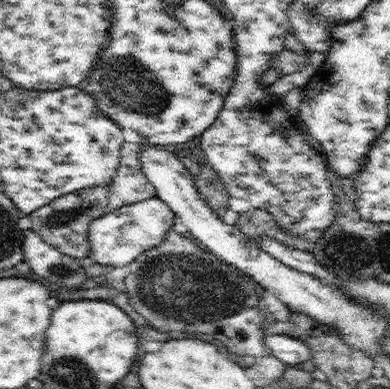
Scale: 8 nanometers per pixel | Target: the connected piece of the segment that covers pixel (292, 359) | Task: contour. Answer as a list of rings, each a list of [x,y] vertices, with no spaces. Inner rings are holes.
[[[287,334],[269,335],[266,336],[264,342],[270,349],[270,353],[286,363],[287,367],[312,359],[310,349],[303,341],[293,336]]]

